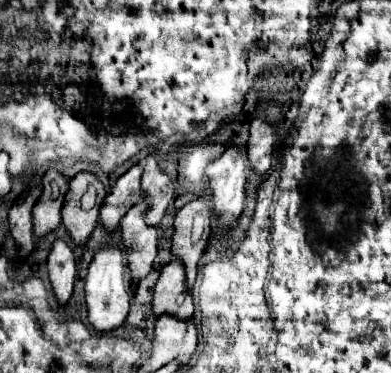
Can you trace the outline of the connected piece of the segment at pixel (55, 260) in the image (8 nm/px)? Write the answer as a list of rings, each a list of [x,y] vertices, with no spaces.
[[[57,239],[51,255],[47,259],[47,271],[49,271],[49,283],[55,293],[55,299],[59,305],[67,305],[73,295],[73,283],[75,283],[75,257],[71,249],[65,245],[63,239]]]

